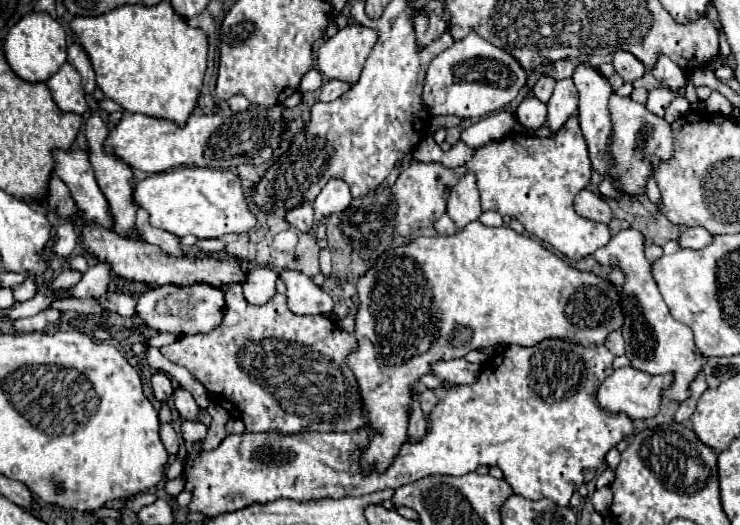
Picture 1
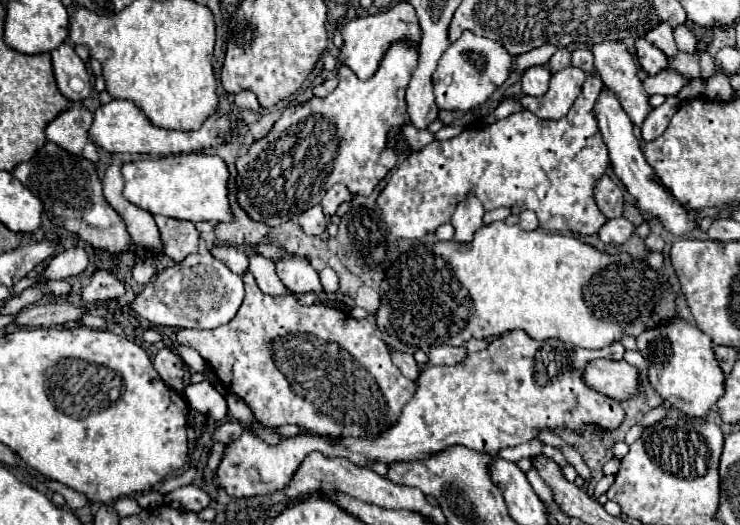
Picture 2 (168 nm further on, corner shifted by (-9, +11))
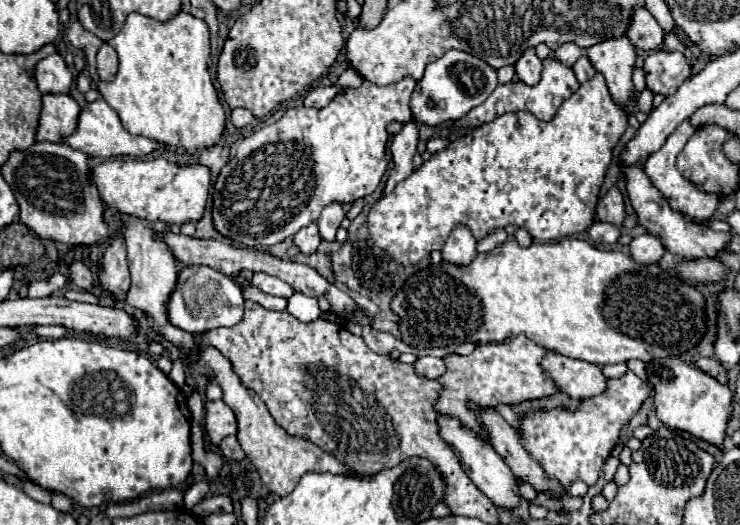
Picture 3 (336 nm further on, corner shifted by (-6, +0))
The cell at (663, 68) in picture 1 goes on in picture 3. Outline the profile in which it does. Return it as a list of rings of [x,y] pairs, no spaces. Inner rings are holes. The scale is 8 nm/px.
[[[638,8],[638,12],[634,12],[634,24],[630,26],[628,38],[640,50],[656,50],[664,42],[664,30],[646,8]]]

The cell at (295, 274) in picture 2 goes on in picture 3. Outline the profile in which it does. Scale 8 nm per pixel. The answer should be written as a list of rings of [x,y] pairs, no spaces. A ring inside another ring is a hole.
[[[262,272],[252,276],[252,284],[258,286],[262,292],[272,294],[272,296],[280,296],[280,298],[290,298],[294,294],[294,288],[290,284],[286,284],[284,280],[276,278],[276,276],[262,274]]]

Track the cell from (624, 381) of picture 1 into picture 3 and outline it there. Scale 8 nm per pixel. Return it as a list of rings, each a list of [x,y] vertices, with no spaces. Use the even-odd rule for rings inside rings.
[[[548,352],[542,360],[542,368],[558,388],[572,398],[594,398],[608,388],[608,378],[602,374],[602,368],[584,360]]]

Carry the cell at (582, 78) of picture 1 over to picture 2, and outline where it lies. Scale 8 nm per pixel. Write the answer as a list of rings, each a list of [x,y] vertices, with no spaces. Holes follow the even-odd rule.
[[[607,87],[603,89],[603,93],[597,99],[595,115],[597,115],[597,121],[599,121],[599,129],[603,133],[603,141],[609,147],[611,167],[613,167],[615,175],[623,181],[627,191],[637,199],[637,207],[641,211],[649,213],[651,217],[659,219],[663,229],[673,233],[673,235],[687,235],[689,231],[693,231],[697,227],[695,211],[685,209],[685,205],[681,205],[677,199],[673,199],[673,195],[657,181],[657,175],[653,173],[653,167],[645,161],[641,145],[639,145],[639,141],[637,141],[637,137],[633,133],[631,119],[627,117],[627,113],[623,111],[621,103],[617,101],[617,97]]]

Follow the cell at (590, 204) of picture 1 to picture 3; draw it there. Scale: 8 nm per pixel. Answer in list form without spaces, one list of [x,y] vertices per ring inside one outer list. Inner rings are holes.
[[[610,188],[606,192],[606,196],[600,198],[596,216],[600,222],[610,222],[614,226],[622,226],[626,212],[624,212],[624,200],[622,200],[622,194],[618,192],[618,188]]]

